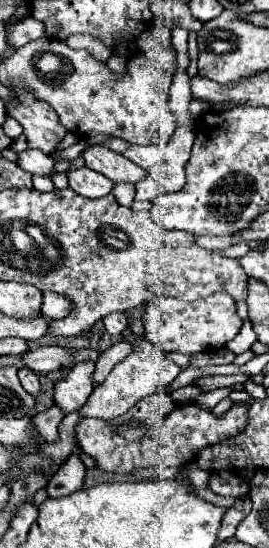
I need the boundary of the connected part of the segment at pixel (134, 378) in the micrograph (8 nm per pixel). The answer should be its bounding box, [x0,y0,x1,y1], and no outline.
[78,338,180,420]

